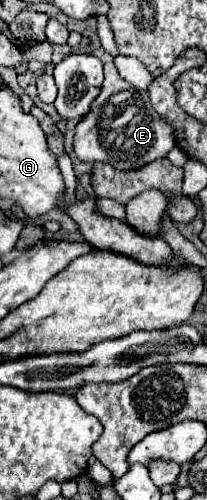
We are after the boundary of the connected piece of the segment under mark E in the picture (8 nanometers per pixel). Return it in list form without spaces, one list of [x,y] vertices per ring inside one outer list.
[[[113,62],[105,64],[105,82],[103,82],[103,90],[97,96],[97,100],[91,106],[91,112],[79,122],[77,132],[75,132],[75,154],[79,160],[83,162],[109,162],[111,166],[119,168],[119,170],[133,170],[133,168],[141,168],[157,158],[165,158],[167,152],[175,146],[175,138],[173,138],[173,128],[157,114],[157,110],[151,106],[149,102],[149,94],[141,92],[137,88],[133,88],[131,84],[127,84]]]

